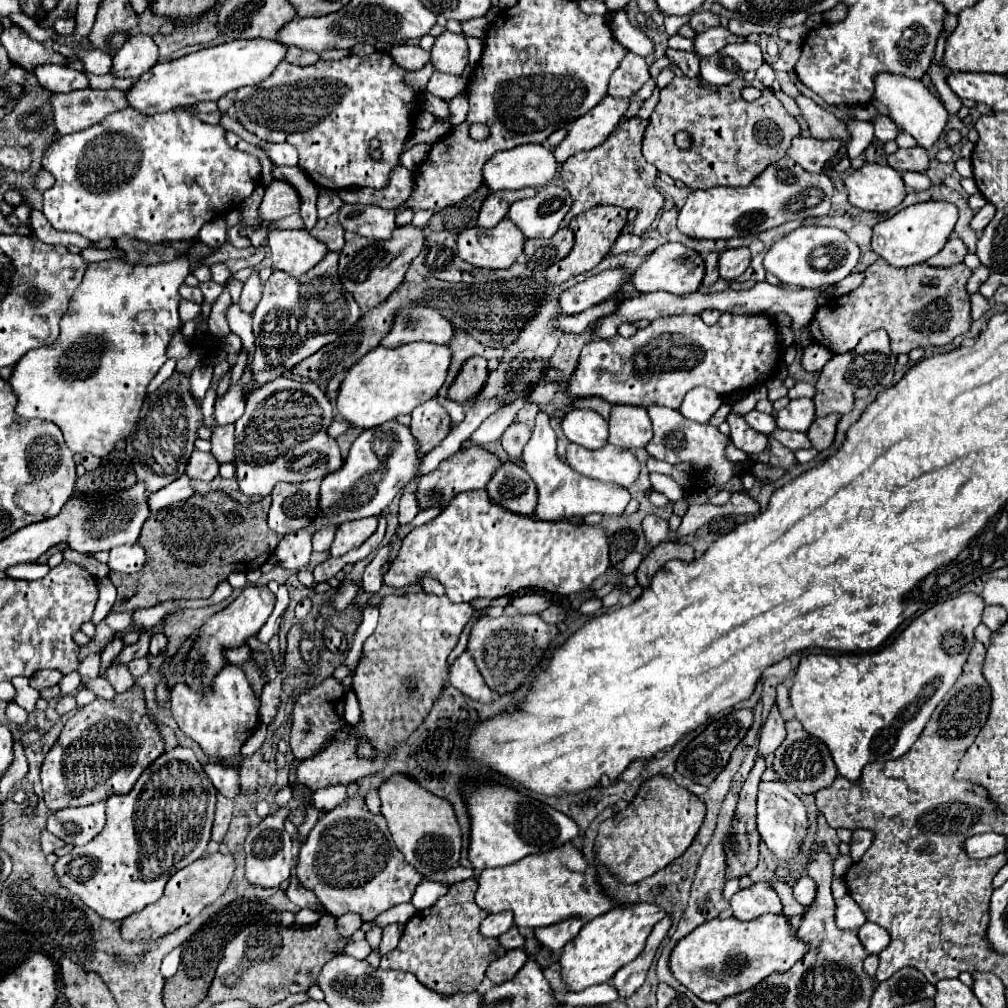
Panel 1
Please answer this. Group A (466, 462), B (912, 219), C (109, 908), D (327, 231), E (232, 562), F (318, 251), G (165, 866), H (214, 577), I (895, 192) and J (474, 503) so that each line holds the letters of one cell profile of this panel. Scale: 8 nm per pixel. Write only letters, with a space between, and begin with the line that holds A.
A
B
C G
D
E H
F
I
J

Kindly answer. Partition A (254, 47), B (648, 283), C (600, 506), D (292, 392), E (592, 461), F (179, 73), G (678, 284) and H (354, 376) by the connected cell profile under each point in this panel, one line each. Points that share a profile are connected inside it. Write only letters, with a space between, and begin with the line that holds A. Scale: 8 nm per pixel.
A F
B G
C
D
E
H

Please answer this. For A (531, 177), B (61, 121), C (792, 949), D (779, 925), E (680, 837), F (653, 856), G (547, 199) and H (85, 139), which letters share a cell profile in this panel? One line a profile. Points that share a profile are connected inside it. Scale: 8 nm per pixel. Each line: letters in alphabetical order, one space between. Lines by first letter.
A
B
C D
E F
G
H

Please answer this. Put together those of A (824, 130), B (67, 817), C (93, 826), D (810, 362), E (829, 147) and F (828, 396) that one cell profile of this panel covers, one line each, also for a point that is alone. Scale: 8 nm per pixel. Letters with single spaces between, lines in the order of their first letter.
A
B C
D
E
F

